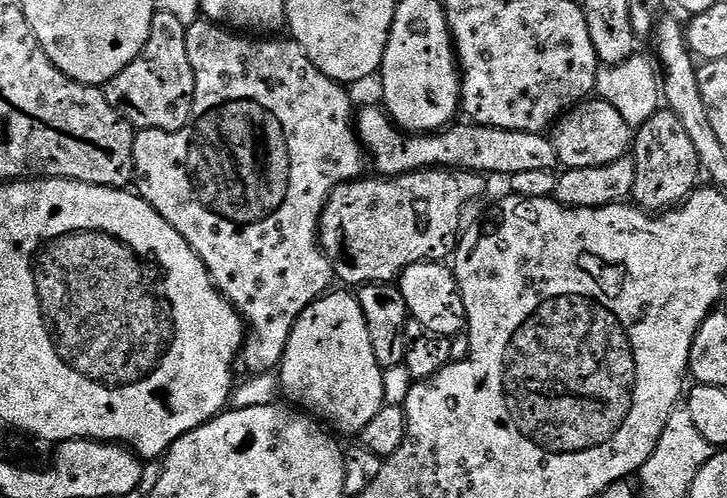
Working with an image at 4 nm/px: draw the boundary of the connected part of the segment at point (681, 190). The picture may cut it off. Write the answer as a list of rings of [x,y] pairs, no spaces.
[[[661,108],[635,133],[632,157],[636,162],[634,190],[631,197],[644,211],[661,212],[682,204],[695,191],[702,174],[694,142],[678,116]]]

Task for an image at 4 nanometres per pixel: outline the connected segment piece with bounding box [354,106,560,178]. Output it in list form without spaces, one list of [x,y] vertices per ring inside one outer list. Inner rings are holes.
[[[376,106],[376,108],[364,108],[359,109],[358,115],[354,120],[354,127],[356,129],[356,135],[360,144],[362,145],[367,159],[370,161],[371,167],[372,164],[377,168],[379,175],[381,177],[387,178],[389,176],[405,176],[408,172],[417,172],[423,168],[451,168],[453,170],[459,170],[462,172],[478,172],[481,174],[489,174],[488,172],[493,172],[496,176],[503,176],[503,178],[509,178],[516,174],[525,173],[526,170],[544,170],[544,171],[553,171],[560,164],[559,156],[556,153],[556,148],[553,144],[553,141],[549,139],[547,135],[538,133],[538,132],[515,132],[514,130],[502,130],[501,128],[484,128],[481,124],[473,124],[471,122],[461,122],[453,123],[451,126],[431,134],[409,134],[407,132],[401,132],[395,124],[392,123],[390,117],[388,117],[387,112],[384,111],[383,107]]]

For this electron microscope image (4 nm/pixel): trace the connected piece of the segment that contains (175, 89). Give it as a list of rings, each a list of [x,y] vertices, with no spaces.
[[[142,54],[142,58],[135,57],[134,62],[127,64],[115,78],[103,85],[104,97],[110,102],[110,106],[114,106],[114,110],[124,115],[137,130],[153,128],[176,132],[179,128],[185,128],[192,119],[192,99],[196,96],[194,70],[186,62],[190,60],[146,60],[146,56]]]

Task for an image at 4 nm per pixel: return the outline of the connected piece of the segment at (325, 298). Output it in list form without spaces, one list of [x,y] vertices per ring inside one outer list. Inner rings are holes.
[[[329,291],[302,310],[302,314],[294,322],[292,332],[288,336],[278,375],[283,395],[288,395],[287,399],[293,405],[299,406],[317,421],[331,426],[337,433],[358,434],[366,426],[366,422],[370,422],[370,418],[374,418],[374,414],[378,414],[378,410],[385,407],[384,376],[386,372],[380,367],[376,357],[376,347],[373,346],[370,338],[365,305],[363,303],[360,305],[348,293],[351,291],[336,291]]]

